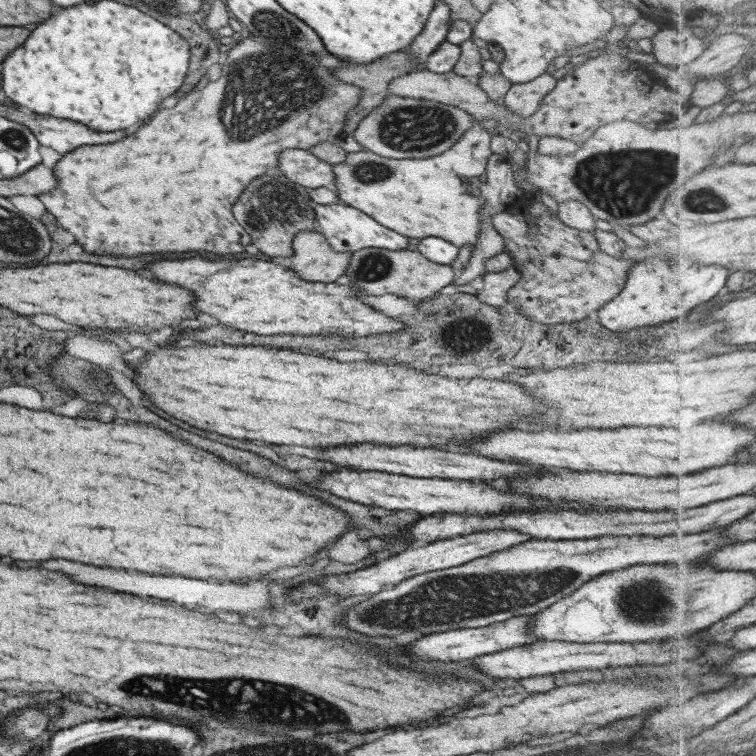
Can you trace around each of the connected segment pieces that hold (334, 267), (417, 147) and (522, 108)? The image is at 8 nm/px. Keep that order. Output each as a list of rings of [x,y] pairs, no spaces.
[[[317,229],[300,231],[294,237],[290,268],[310,282],[337,282],[345,274],[353,252],[335,251]]]
[[[389,95],[385,101],[374,111],[371,111],[364,118],[360,118],[352,134],[355,140],[363,147],[362,150],[370,151],[374,154],[386,158],[430,158],[446,152],[453,144],[456,144],[466,134],[466,131],[473,125],[475,118],[468,112],[455,108],[454,106],[442,104],[426,99],[413,99],[408,97],[397,97]]]
[[[548,73],[530,82],[511,85],[505,94],[508,112],[516,116],[530,117],[538,108],[540,101],[556,86],[557,80]]]

